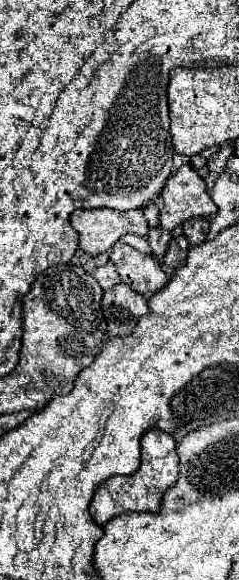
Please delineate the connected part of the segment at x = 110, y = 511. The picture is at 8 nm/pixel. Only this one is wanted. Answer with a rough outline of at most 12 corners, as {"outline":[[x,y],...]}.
{"outline":[[151,428],[141,466],[95,490],[99,526],[129,510],[157,512],[179,478],[173,436]]}

